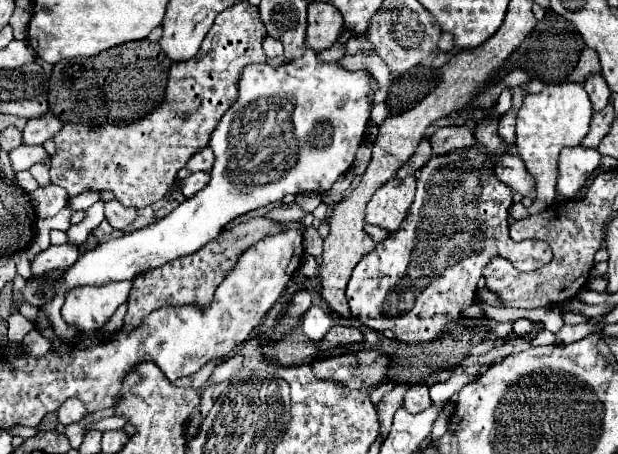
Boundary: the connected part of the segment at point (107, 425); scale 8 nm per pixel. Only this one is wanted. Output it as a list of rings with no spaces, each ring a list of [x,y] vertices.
[[[108,417],[108,419],[102,419],[94,425],[88,425],[88,429],[100,429],[100,431],[106,431],[106,429],[122,429],[128,421],[126,419],[120,419],[120,417]]]

